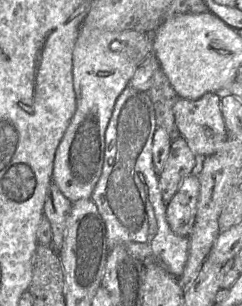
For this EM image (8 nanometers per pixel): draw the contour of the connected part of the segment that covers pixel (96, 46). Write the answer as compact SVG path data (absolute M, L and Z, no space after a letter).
M81 25L72 61L76 110L55 152L52 171L52 181L72 203L90 199L102 173L105 131L114 104L136 68L152 53L151 33L109 32Z

